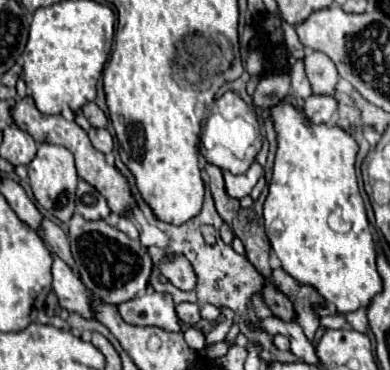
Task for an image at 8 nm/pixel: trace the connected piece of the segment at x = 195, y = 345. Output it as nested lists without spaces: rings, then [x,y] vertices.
[[[198,327],[184,329],[184,339],[192,349],[204,349],[204,333]]]

